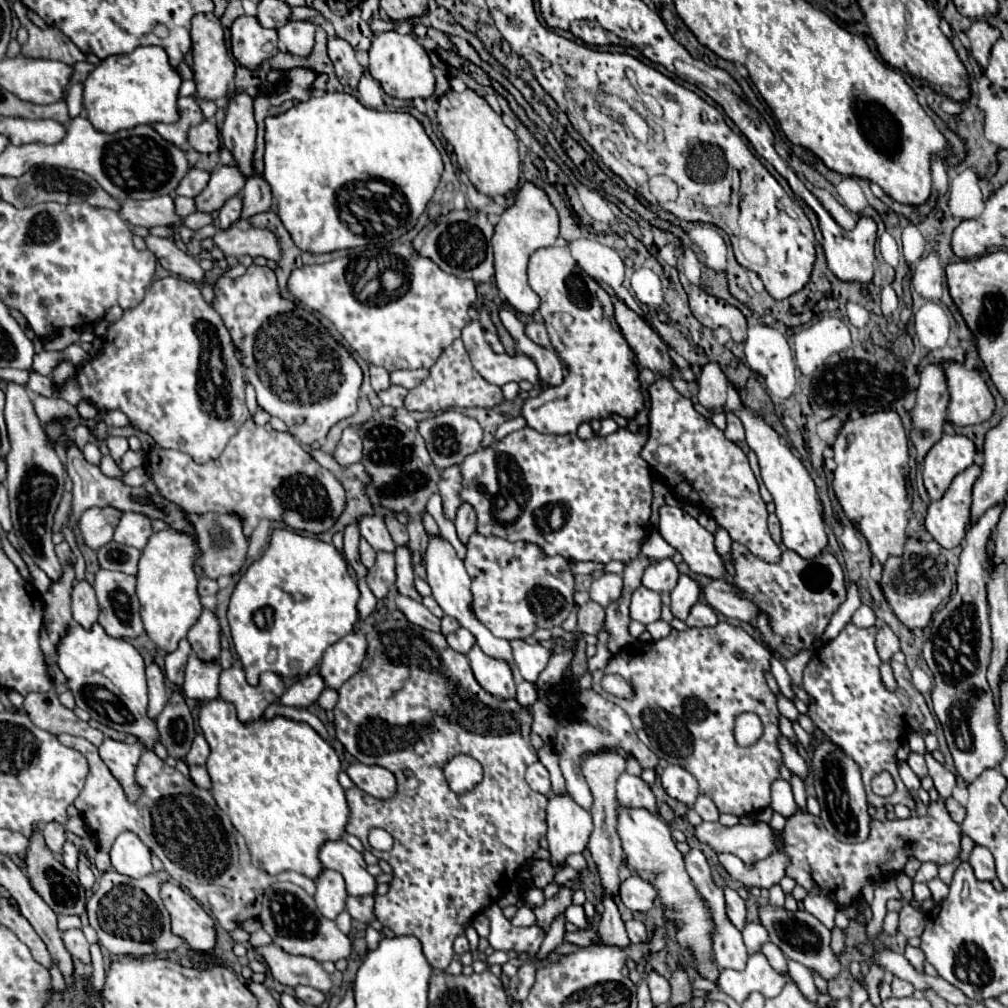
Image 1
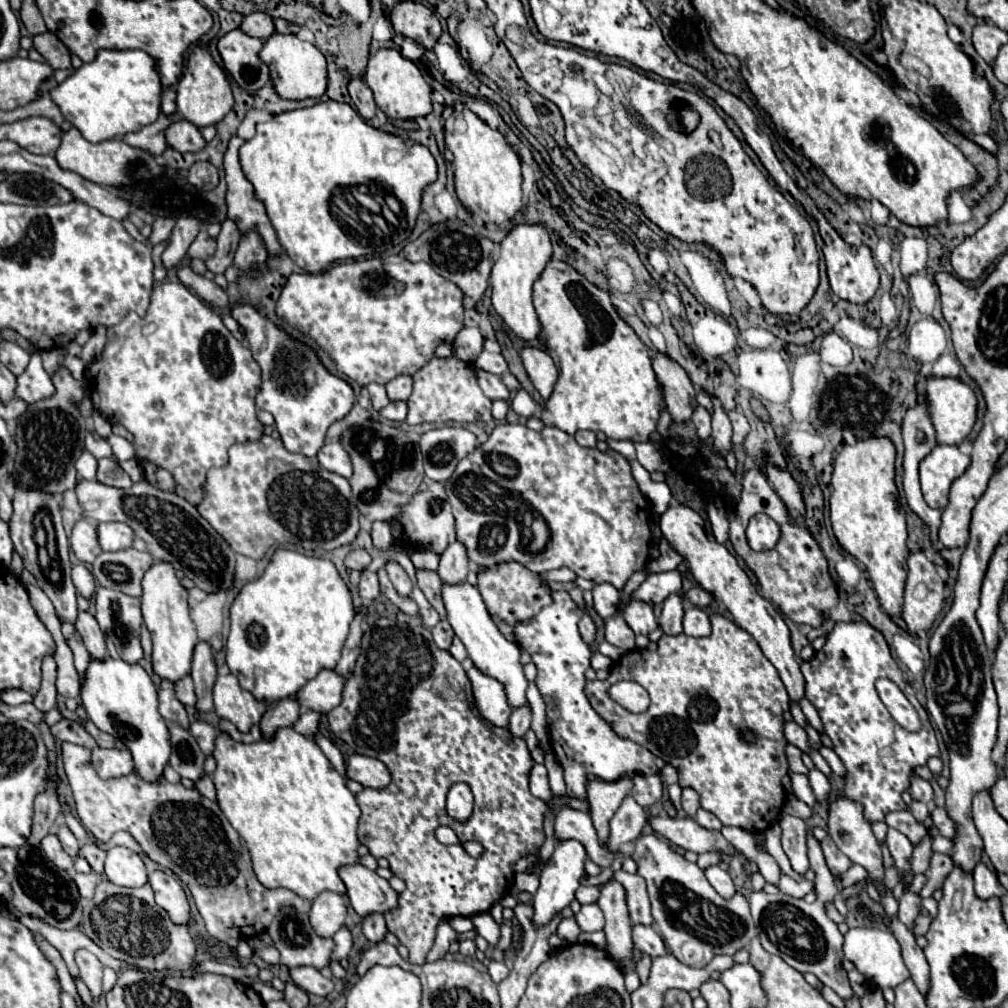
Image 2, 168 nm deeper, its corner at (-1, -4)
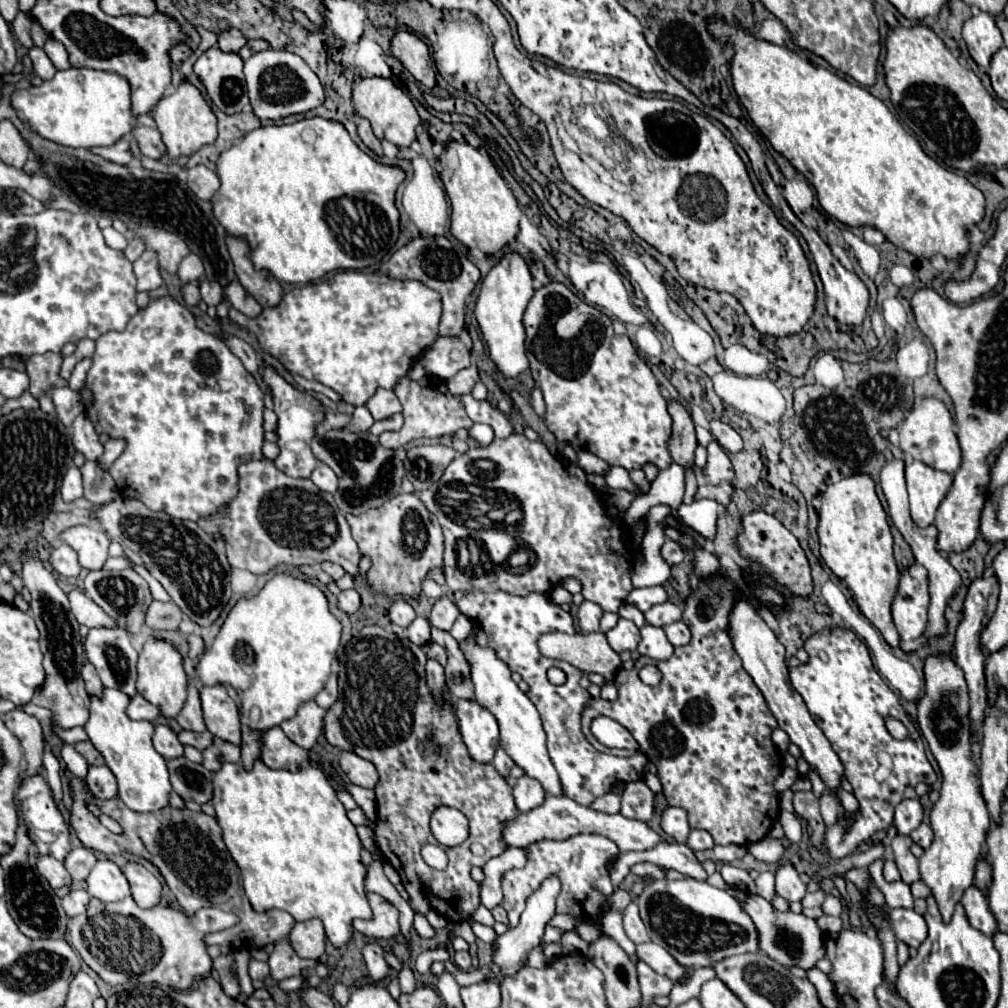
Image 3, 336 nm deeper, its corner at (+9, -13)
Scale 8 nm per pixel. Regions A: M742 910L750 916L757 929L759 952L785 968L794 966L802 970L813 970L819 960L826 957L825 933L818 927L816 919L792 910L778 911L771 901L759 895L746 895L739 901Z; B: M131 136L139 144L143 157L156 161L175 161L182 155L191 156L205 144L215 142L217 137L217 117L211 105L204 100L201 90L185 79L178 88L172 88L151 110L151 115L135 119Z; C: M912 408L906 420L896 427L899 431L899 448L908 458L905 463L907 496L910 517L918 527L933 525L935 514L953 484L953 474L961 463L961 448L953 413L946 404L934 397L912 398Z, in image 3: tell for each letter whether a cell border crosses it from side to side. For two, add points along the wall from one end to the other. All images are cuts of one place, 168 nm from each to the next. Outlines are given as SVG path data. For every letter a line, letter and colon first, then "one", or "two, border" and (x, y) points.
A: one
B: two, border (151, 115), (161, 135), (162, 143), (166, 148), (166, 158)
C: two, border (908, 458), (919, 459), (938, 470), (948, 471), (952, 475)

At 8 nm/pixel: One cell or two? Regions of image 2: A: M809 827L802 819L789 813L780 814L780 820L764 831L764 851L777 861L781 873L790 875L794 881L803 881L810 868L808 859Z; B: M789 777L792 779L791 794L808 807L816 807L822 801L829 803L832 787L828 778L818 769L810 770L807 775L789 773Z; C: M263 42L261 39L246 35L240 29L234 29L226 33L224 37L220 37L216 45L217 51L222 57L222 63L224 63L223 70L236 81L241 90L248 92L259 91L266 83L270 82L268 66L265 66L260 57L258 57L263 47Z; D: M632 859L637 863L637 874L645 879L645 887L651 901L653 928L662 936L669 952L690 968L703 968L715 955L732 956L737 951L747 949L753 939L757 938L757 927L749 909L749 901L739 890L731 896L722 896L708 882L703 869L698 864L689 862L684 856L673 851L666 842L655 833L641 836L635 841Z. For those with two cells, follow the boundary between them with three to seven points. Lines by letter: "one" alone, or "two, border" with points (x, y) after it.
A: two, border (779, 821), (781, 848), (791, 867), (802, 876)
B: two, border (807, 775), (806, 778), (811, 793), (818, 803)
C: one
D: one

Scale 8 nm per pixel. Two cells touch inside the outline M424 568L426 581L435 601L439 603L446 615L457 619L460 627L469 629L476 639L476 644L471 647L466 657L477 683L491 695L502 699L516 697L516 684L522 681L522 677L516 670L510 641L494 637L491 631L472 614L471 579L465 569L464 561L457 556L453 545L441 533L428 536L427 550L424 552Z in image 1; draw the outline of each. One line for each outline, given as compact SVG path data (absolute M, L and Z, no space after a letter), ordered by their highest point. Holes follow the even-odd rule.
M441 533L428 536L427 550L424 552L424 568L426 570L426 581L432 590L432 596L439 603L445 614L457 619L460 627L469 629L476 639L476 644L479 644L483 652L487 652L487 655L491 657L506 660L507 663L511 664L514 676L516 676L516 682L521 682L522 677L520 677L518 670L516 670L510 641L494 637L491 631L472 614L470 606L472 603L471 579L465 569L464 561L457 556L457 551L455 551L453 545Z
M474 644L466 654L477 683L491 695L502 699L516 697L516 676L506 660L487 655L479 644Z

